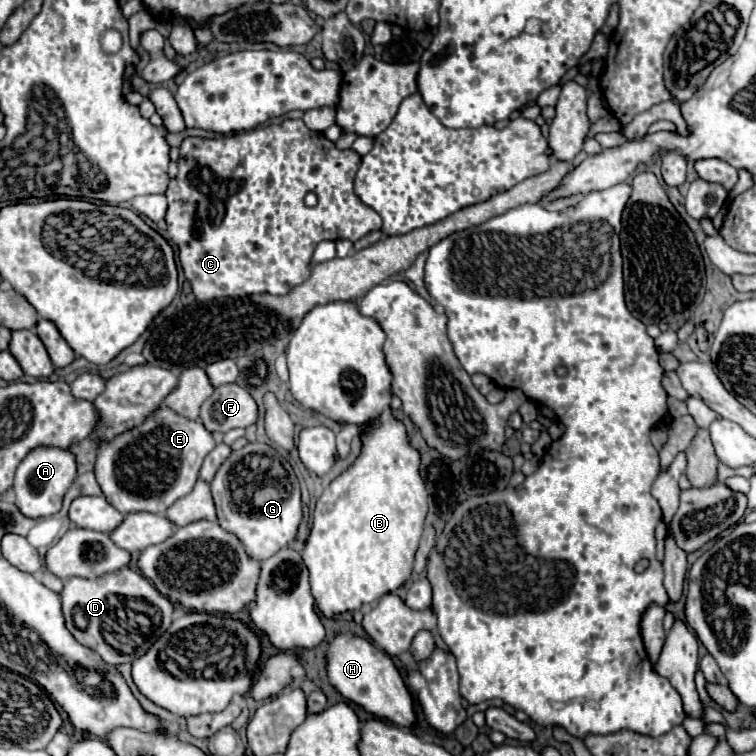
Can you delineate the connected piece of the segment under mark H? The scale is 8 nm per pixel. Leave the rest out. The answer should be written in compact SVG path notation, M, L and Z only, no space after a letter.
M336 636L328 648L328 678L332 686L348 700L360 704L366 712L388 720L400 728L416 724L412 694L408 692L396 664L378 646L360 636Z

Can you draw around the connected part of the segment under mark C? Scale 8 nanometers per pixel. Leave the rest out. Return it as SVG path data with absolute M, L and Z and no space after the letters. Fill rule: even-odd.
M284 120L282 124L268 124L262 128L254 128L248 132L238 132L222 138L186 138L180 144L180 160L178 160L178 176L172 180L170 188L166 190L168 198L168 212L166 212L166 224L168 224L168 236L172 242L178 246L178 258L184 270L186 280L192 286L192 292L196 300L214 300L222 296L246 296L246 294L260 294L260 292L270 292L270 294L286 294L294 286L302 284L312 270L312 254L318 242L322 240L340 240L348 238L352 242L360 240L364 234L372 230L382 228L382 218L376 210L366 206L354 192L354 176L360 166L360 156L348 148L348 150L338 150L332 140L328 140L322 132L314 132L306 128L302 120ZM308 192L314 192L318 196L316 206L306 206L304 196Z

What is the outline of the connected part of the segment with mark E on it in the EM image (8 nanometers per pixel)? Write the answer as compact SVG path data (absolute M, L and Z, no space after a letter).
M160 406L140 426L100 442L94 474L106 500L122 514L164 514L178 498L194 488L202 460L214 446L212 432L200 420L184 418L168 406Z

